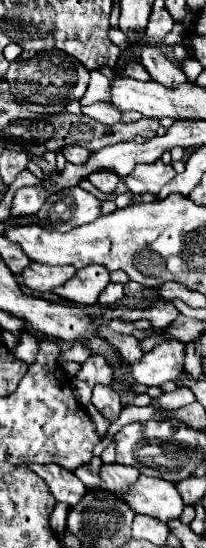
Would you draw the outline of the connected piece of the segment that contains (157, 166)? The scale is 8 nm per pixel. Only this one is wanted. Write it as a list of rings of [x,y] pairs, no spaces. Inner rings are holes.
[[[156,160],[152,164],[136,166],[134,172],[124,178],[124,182],[126,182],[128,190],[134,192],[134,194],[142,194],[142,192],[156,194],[174,176],[176,176],[176,172],[170,164],[164,164],[162,160]]]

